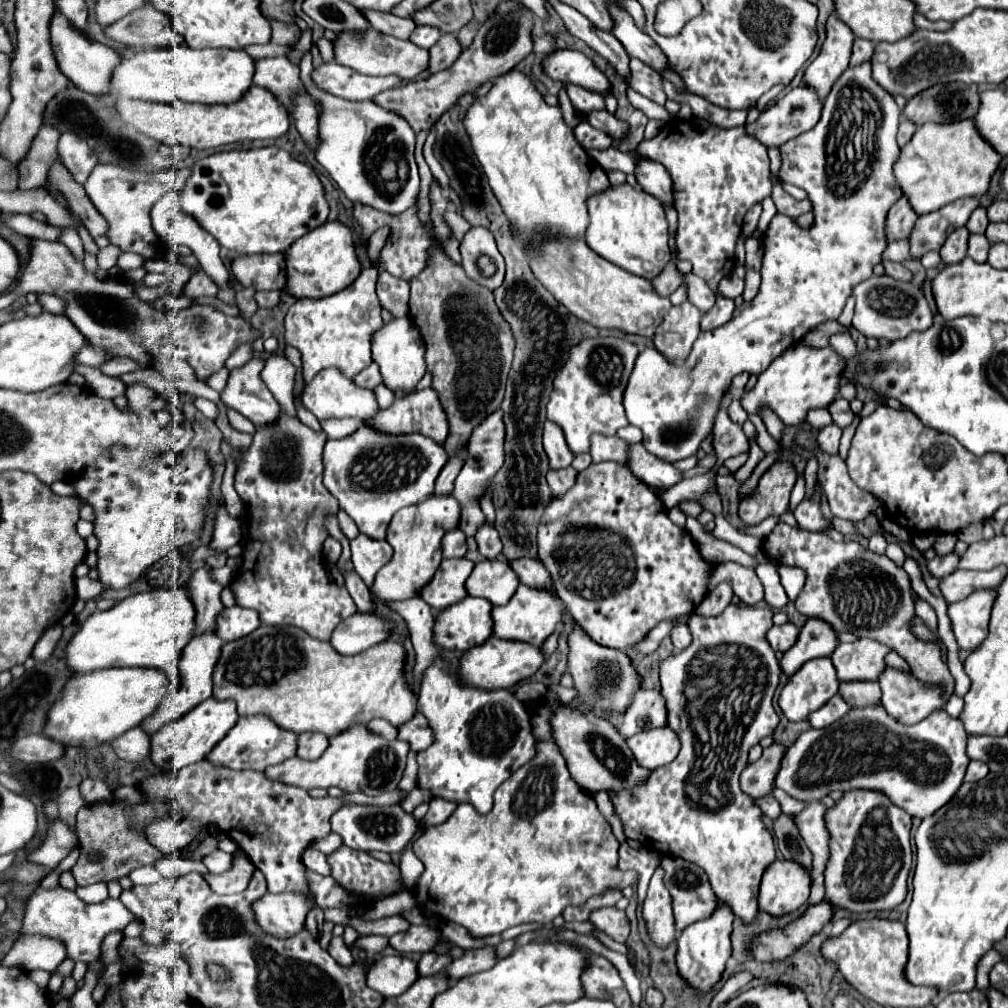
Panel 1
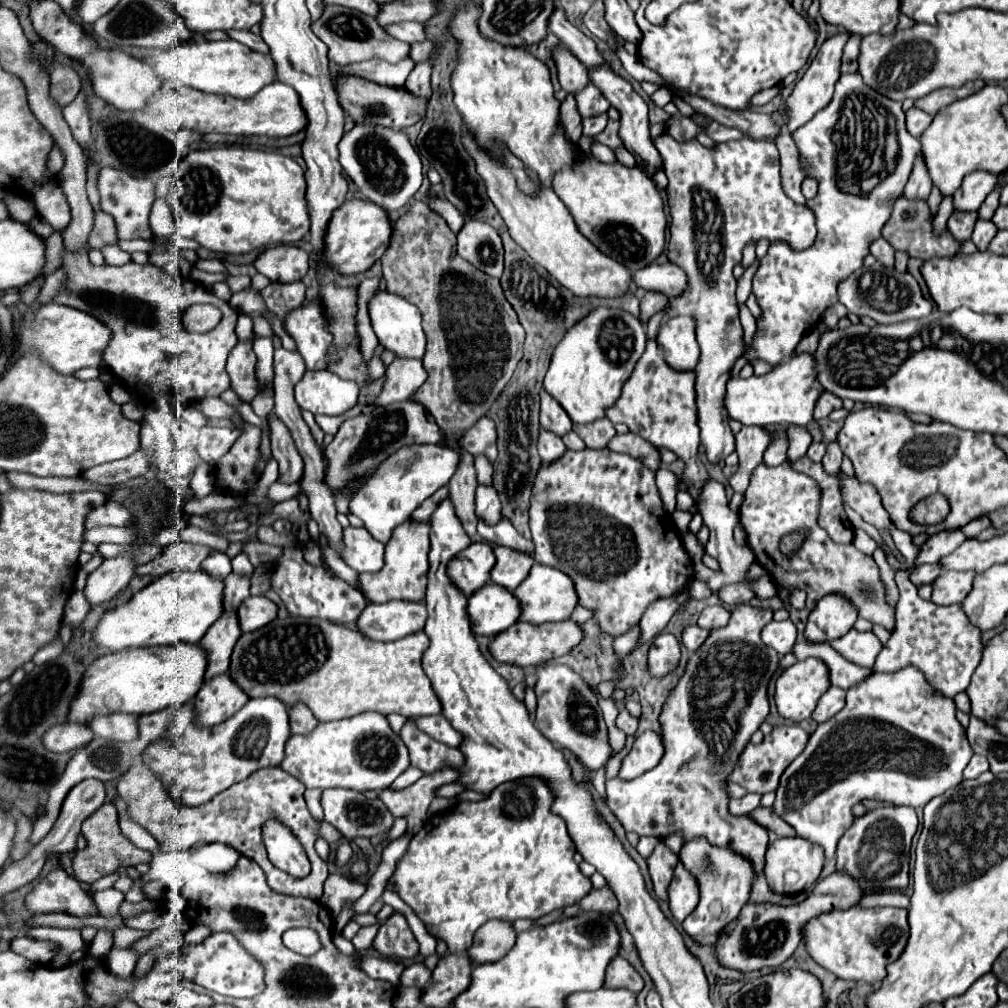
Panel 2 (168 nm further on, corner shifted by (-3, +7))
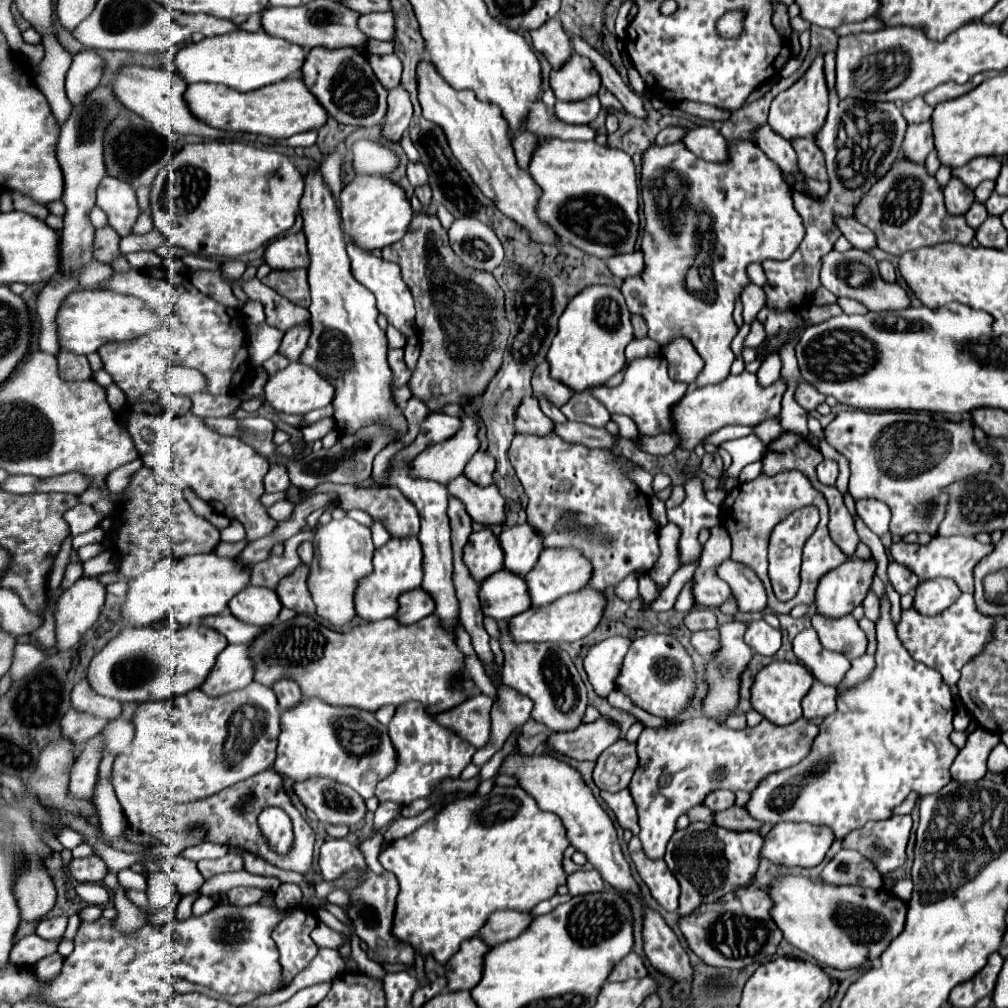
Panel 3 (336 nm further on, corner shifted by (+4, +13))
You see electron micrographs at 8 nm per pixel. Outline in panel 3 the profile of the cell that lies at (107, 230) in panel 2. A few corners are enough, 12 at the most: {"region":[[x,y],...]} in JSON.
{"region":[[110,226],[96,230],[94,258],[112,264],[120,236]]}

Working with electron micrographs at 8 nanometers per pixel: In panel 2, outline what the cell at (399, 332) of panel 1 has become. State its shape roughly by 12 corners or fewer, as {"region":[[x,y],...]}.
{"region":[[389,292],[369,302],[371,326],[397,358],[423,358],[419,310]]}

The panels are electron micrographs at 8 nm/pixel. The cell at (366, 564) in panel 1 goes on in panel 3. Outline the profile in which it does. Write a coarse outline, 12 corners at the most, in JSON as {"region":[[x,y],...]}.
{"region":[[330,520],[314,536],[308,590],[334,628],[372,574],[370,528]]}

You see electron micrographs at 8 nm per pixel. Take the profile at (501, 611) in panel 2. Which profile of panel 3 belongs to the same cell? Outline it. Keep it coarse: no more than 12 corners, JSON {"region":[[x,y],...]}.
{"region":[[500,570],[482,582],[480,604],[500,622],[528,610],[526,580]]}

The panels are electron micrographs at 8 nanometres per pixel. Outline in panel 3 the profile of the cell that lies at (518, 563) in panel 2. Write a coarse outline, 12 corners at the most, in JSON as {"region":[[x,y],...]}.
{"region":[[528,522],[502,530],[504,568],[526,576],[544,550]]}

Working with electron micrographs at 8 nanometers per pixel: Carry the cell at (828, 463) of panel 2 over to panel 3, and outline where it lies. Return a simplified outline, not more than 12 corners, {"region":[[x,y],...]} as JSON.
{"region":[[824,460],[818,466],[818,480],[834,486],[838,478],[838,464]]}

